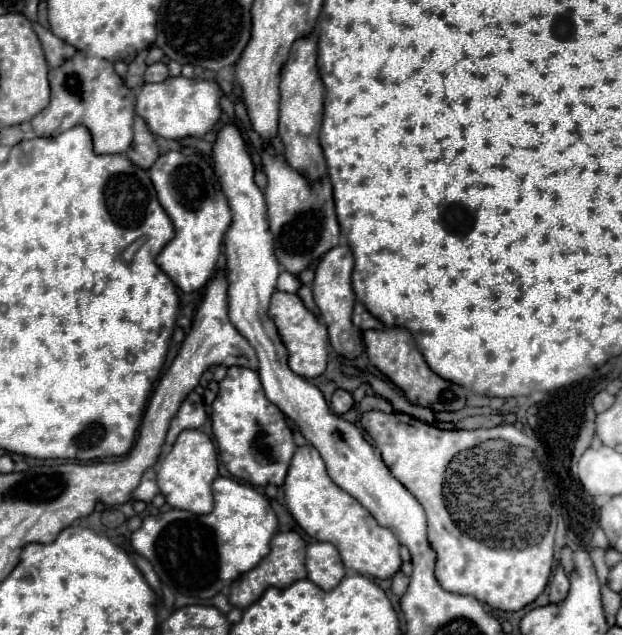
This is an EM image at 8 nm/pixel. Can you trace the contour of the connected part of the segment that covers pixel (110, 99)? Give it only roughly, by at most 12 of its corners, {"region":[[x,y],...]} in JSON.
{"region":[[76,53],[48,73],[38,137],[76,125],[94,153],[130,147],[134,93],[110,61]]}

